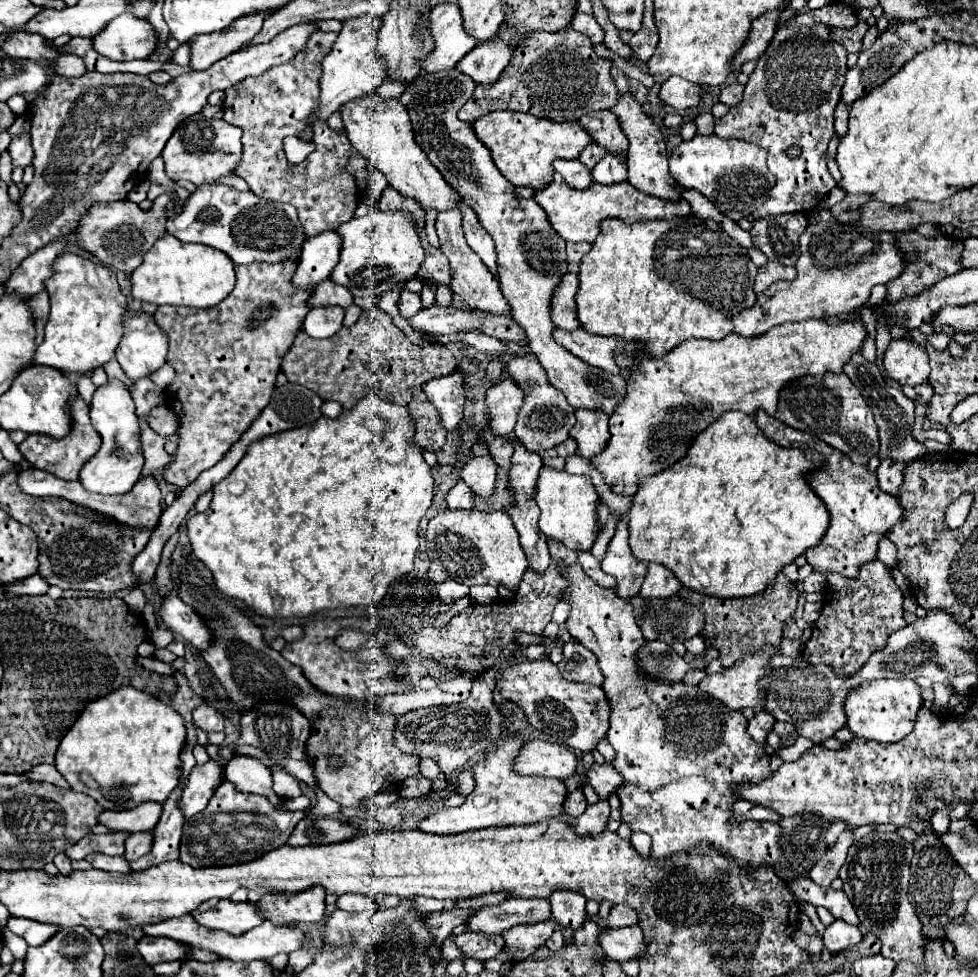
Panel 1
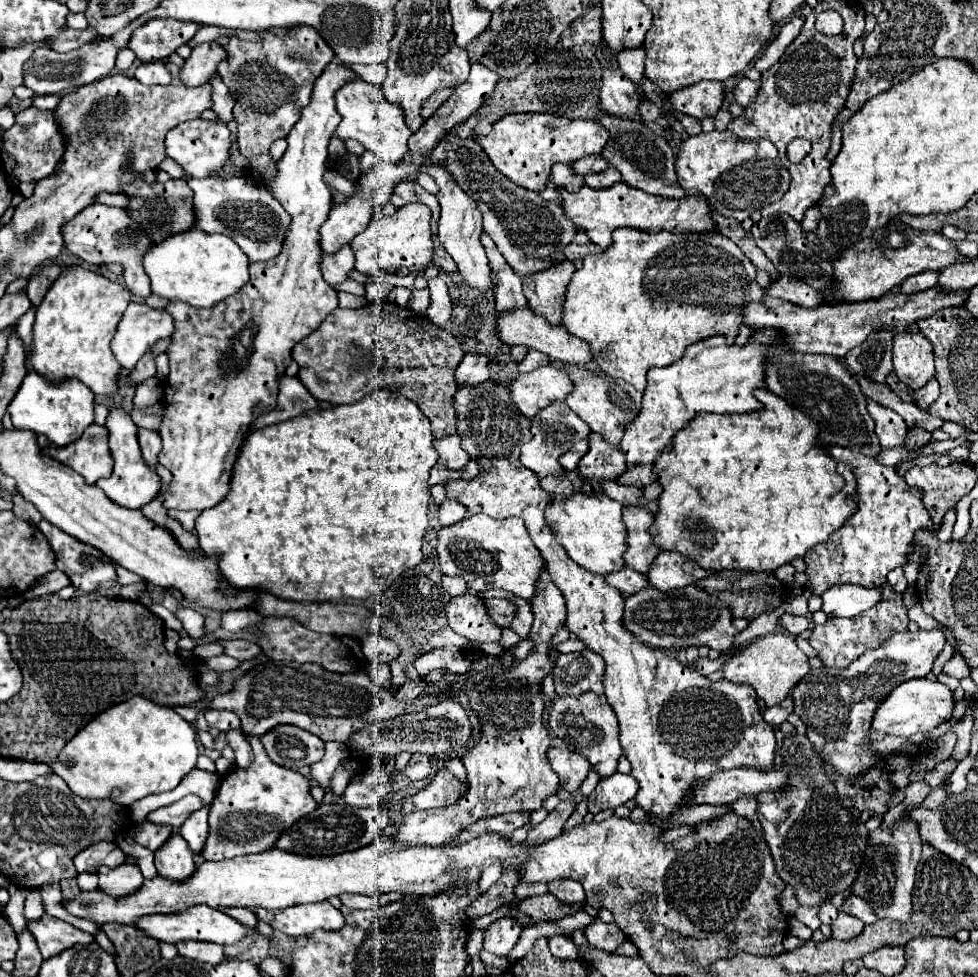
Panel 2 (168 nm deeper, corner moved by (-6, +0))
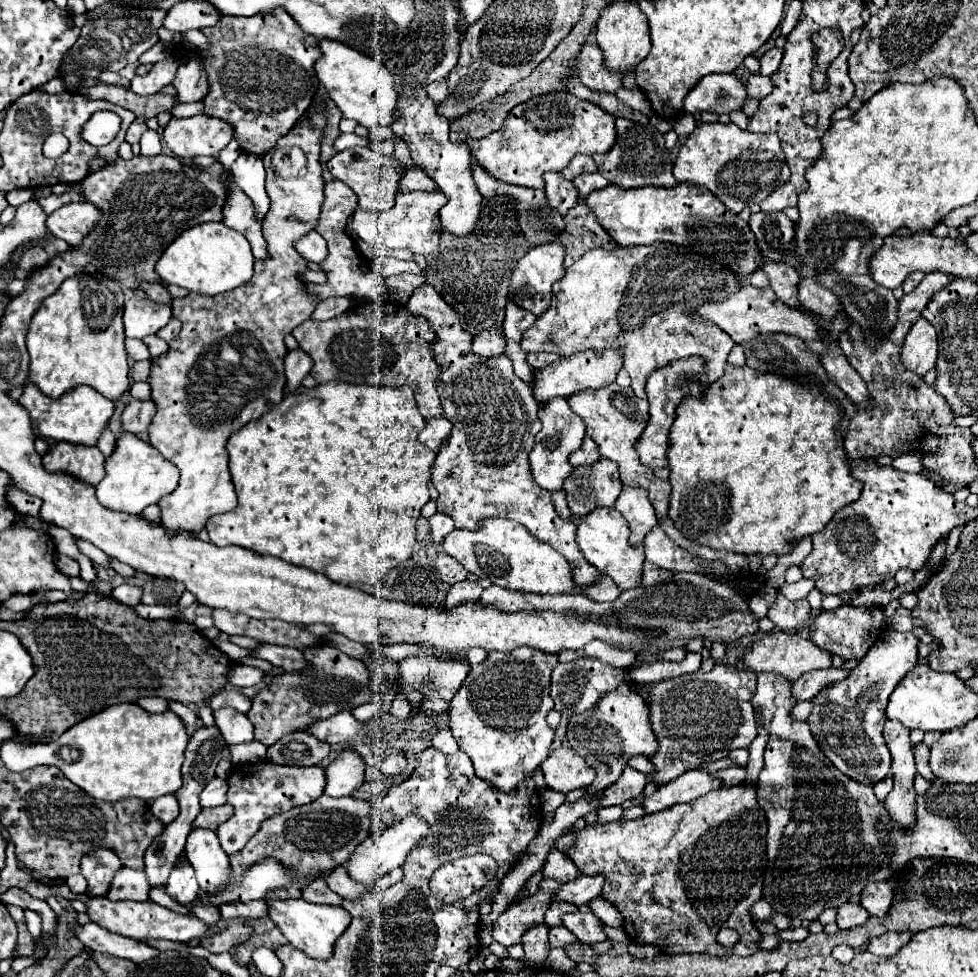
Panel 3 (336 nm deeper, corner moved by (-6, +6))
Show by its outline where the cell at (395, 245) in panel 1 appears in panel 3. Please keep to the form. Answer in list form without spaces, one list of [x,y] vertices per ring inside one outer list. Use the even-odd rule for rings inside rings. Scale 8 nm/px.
[[[407,191],[397,193],[397,201],[389,211],[371,213],[357,209],[353,218],[353,237],[361,237],[365,243],[381,243],[389,249],[409,249],[415,255],[433,255],[439,249],[439,237],[443,233],[439,221],[439,209],[447,203],[443,191]],[[359,235],[359,237],[357,236]]]

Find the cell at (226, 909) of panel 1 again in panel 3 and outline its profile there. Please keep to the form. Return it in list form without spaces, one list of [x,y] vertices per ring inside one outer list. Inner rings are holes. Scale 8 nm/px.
[[[89,899],[87,903],[87,917],[91,923],[97,923],[99,927],[111,931],[111,933],[119,933],[123,937],[135,939],[135,941],[149,941],[149,939],[171,939],[171,941],[191,941],[197,937],[207,935],[209,927],[199,921],[193,913],[189,915],[179,915],[173,913],[153,901],[109,901],[109,899]]]

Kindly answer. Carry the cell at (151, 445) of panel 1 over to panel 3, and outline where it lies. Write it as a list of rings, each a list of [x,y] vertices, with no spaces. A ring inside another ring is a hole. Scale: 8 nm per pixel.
[[[135,361],[133,369],[131,369],[131,377],[135,381],[147,381],[149,369],[151,369],[151,361]]]

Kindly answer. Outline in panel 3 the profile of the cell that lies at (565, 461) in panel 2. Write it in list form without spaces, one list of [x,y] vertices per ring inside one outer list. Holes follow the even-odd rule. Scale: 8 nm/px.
[[[585,437],[581,449],[577,449],[569,459],[571,459],[571,465],[573,465],[573,467],[579,467],[579,465],[591,465],[593,461],[599,461],[597,445],[595,445],[589,437]]]

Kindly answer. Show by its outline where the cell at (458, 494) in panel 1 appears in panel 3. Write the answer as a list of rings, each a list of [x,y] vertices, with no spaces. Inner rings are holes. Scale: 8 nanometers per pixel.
[[[435,513],[431,519],[429,519],[429,527],[431,527],[431,541],[433,545],[439,549],[439,545],[443,543],[443,539],[447,537],[447,533],[451,533],[455,527],[453,527],[453,521],[449,515],[443,515],[443,513]]]

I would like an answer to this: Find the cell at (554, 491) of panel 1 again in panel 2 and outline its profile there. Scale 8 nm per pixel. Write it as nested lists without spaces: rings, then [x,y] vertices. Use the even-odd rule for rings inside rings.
[[[601,491],[599,495],[573,493],[571,497],[565,499],[559,495],[551,495],[549,505],[545,507],[545,521],[551,533],[555,535],[557,543],[565,547],[565,551],[575,563],[579,563],[591,573],[605,575],[623,567],[627,533],[621,523],[621,509],[623,509],[621,503],[609,499]]]

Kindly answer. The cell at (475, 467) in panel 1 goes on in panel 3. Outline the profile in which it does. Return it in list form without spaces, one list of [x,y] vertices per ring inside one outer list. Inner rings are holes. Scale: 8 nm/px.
[[[431,417],[425,421],[425,429],[419,433],[419,441],[433,449],[433,451],[439,451],[439,443],[443,439],[447,439],[451,433],[451,423],[445,419],[445,417]]]

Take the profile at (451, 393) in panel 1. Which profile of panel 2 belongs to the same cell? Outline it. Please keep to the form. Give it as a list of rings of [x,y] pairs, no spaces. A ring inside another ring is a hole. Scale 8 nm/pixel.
[[[467,353],[455,371],[457,385],[471,387],[475,383],[483,383],[491,375],[489,365],[491,365],[489,357],[477,355],[477,353]]]

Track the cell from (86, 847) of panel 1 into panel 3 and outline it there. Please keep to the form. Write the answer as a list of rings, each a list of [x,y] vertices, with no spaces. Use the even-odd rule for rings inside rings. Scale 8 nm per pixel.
[[[97,849],[85,855],[81,861],[81,875],[87,879],[87,895],[105,897],[119,867],[121,861],[111,849]]]

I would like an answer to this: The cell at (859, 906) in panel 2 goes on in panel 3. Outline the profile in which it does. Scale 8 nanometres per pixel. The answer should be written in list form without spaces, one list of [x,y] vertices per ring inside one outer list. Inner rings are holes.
[[[867,883],[861,893],[861,905],[869,911],[869,915],[883,917],[893,899],[893,885],[891,883]]]

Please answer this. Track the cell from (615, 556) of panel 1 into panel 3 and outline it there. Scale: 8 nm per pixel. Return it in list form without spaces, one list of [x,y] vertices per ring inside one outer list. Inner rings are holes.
[[[623,483],[623,491],[615,501],[615,509],[629,521],[631,545],[641,545],[645,535],[657,525],[655,509],[647,497],[647,491],[637,485]]]

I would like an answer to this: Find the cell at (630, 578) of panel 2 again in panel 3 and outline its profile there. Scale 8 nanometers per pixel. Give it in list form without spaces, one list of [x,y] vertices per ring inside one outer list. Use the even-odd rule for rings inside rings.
[[[645,563],[645,567],[643,567],[643,585],[645,585],[645,587],[649,587],[649,585],[659,585],[659,583],[667,581],[667,577],[673,577],[673,573],[667,571],[667,569],[659,569],[657,565]]]

